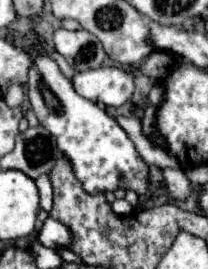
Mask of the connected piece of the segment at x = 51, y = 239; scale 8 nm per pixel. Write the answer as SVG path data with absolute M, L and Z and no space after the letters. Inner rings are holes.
M48 217L42 223L40 231L38 231L38 241L44 247L50 247L50 249L58 249L58 247L66 249L70 245L70 241L72 241L72 233L66 229L66 225L62 225L60 221Z

